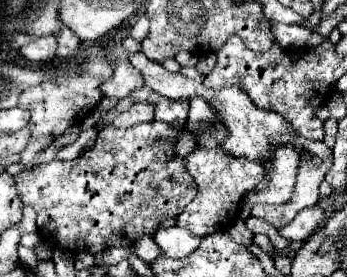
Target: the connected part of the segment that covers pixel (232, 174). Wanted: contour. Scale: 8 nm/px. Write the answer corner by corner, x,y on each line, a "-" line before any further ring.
197,147
187,155
187,171
197,183
195,199
179,213
177,225
189,229
197,237
205,237
217,231
227,231
239,217
239,207
243,197
257,187
257,183
265,177
265,169
261,161
251,161
247,157
229,157
221,153
221,149
205,149

